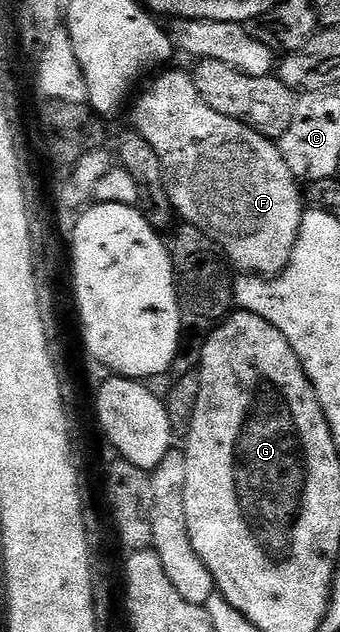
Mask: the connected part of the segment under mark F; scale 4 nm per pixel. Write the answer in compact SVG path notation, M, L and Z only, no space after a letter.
M170 70L163 72L168 74L160 73L160 78L139 99L134 99L135 111L131 114L130 125L138 134L145 136L145 140L149 140L157 151L167 175L174 213L180 214L184 223L208 234L227 255L236 271L251 276L283 273L293 256L305 213L305 198L295 173L289 164L285 164L285 156L281 156L278 145L272 139L243 122L221 116L221 112L213 112L213 108L201 100L190 73Z

